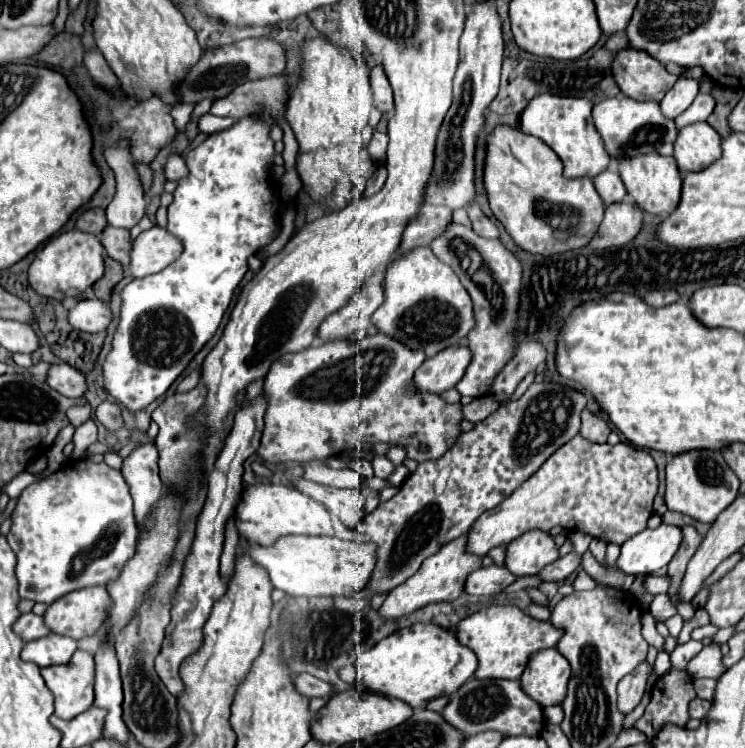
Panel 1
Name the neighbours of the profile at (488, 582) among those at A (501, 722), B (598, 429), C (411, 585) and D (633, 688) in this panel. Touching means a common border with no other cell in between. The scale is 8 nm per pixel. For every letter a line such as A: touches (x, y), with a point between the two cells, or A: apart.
A: apart
B: apart
C: touches (467, 577)
D: apart

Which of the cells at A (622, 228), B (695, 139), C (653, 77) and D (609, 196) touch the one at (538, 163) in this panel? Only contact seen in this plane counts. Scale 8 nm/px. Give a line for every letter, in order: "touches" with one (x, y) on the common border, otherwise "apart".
A: touches (599, 225)
B: apart
C: apart
D: touches (597, 192)

